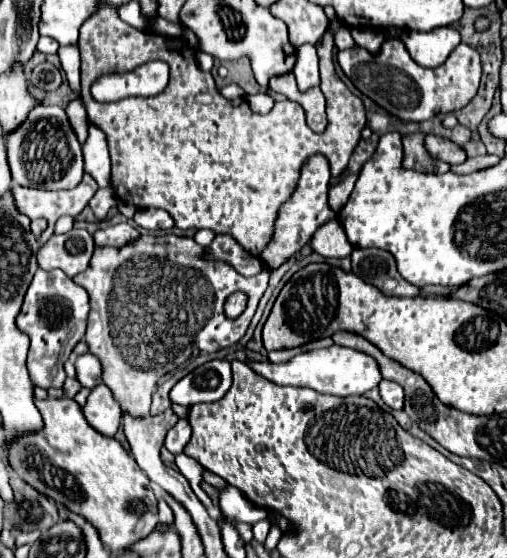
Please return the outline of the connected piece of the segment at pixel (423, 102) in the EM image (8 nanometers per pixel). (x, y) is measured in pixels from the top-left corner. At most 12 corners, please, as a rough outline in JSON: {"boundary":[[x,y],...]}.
{"boundary":[[399,38],[341,50],[343,72],[407,122],[467,106],[479,54],[459,44],[433,70]]}

